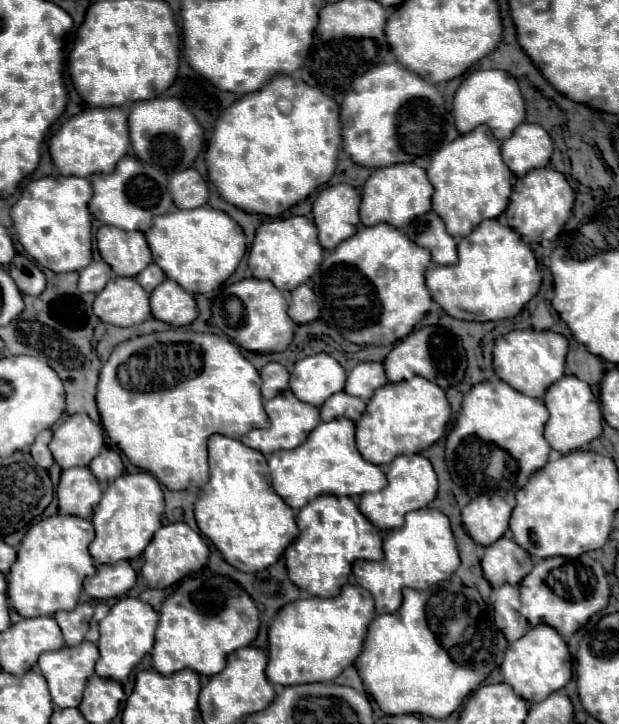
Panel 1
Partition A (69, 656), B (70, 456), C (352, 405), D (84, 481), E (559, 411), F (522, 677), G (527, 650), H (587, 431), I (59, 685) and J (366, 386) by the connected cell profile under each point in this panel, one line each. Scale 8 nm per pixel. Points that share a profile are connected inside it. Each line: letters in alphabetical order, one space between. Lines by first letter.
A I
B
C
D
E H
F G
J

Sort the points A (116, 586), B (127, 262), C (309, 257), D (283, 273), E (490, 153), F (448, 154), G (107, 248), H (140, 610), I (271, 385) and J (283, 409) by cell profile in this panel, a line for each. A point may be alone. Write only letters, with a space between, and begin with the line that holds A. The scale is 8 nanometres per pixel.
A
B G
C D
E F
H
I
J

